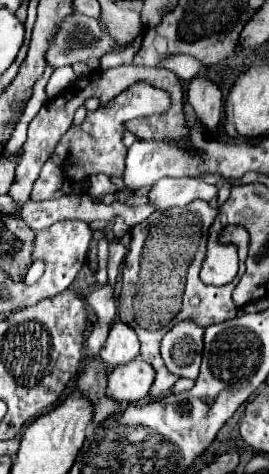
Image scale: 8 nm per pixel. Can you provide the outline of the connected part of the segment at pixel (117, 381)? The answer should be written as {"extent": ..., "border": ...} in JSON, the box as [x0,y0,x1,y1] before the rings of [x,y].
{"extent":[107,358,155,404],"border":[[[135,358],[133,362],[117,366],[107,374],[107,396],[123,404],[135,404],[147,396],[153,378],[155,370],[141,358]]]}

